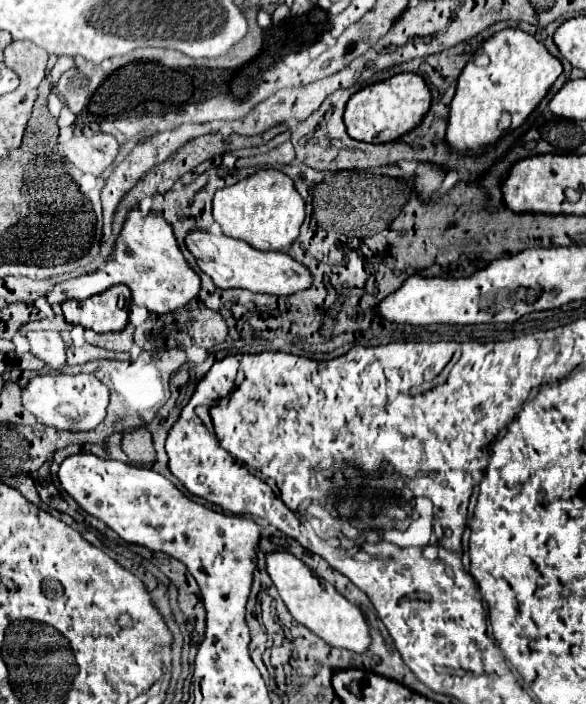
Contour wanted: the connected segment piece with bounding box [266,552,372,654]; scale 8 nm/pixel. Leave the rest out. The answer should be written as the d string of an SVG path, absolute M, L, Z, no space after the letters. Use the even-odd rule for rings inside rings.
M288 552L268 554L266 564L274 586L278 588L280 598L284 600L296 622L306 626L310 632L314 632L334 648L344 648L358 654L368 652L372 638L370 638L368 624L358 606L354 606L344 596L340 596L330 582L320 580L304 562L300 562L296 556Z

